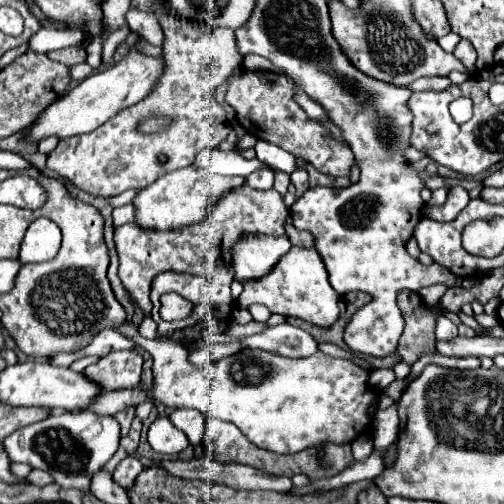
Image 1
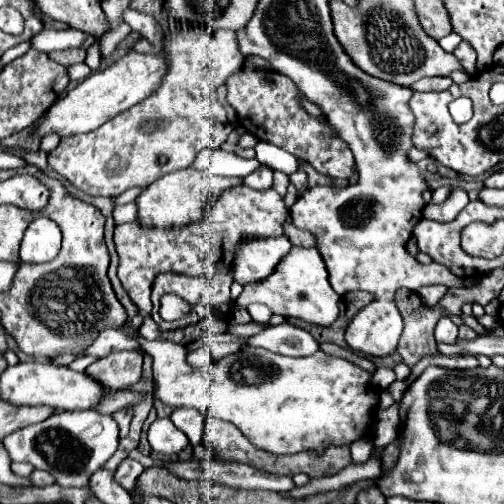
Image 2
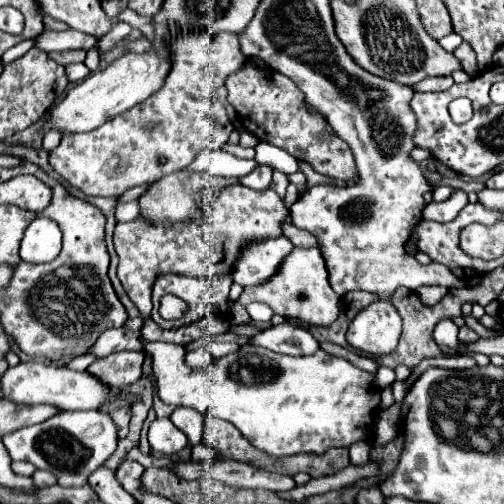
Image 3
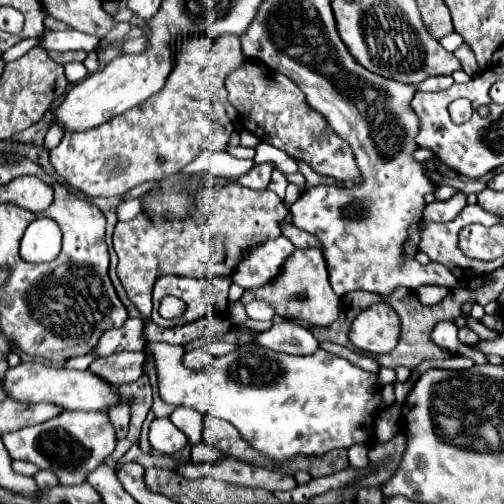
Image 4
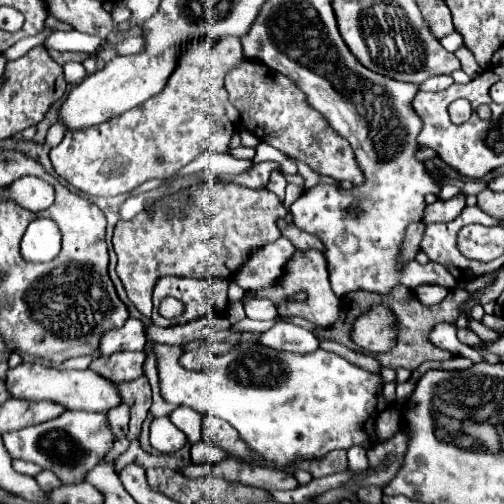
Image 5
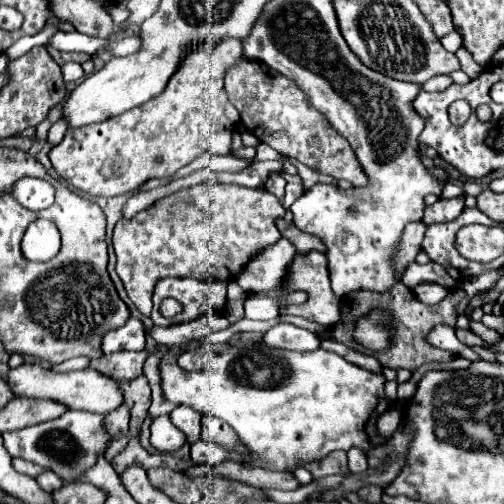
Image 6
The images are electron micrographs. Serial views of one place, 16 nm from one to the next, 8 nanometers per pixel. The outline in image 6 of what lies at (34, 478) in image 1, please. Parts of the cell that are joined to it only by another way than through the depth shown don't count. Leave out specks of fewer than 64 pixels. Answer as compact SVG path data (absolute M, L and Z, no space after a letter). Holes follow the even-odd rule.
M44 472L42 476L36 478L36 482L40 484L40 488L44 488L44 492L54 492L56 488L64 486L64 482L54 472Z

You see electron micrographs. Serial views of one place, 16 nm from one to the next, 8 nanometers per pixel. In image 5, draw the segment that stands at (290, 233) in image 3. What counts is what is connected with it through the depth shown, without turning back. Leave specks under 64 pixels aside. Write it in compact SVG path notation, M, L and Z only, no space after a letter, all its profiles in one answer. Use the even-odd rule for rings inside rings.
M278 220L278 228L280 228L280 232L282 232L282 236L286 236L298 250L302 250L302 252L306 252L306 250L324 250L324 246L322 246L322 242L316 238L316 236L312 236L312 234L306 234L306 232L300 232L294 224L288 224L288 222L284 222L284 220Z

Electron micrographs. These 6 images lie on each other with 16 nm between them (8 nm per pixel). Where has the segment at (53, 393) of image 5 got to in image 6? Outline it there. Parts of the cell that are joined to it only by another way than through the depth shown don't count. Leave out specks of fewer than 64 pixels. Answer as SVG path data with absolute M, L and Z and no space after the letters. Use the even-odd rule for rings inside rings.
M24 364L18 366L14 370L10 370L10 388L12 392L20 398L50 398L50 400L58 400L64 406L68 406L70 410L88 410L88 412L96 412L96 414L110 414L112 410L120 408L124 404L124 394L120 388L120 382L112 380L110 376L104 376L92 368L84 368L78 372L64 372L64 374L56 374L52 370L44 370L38 364Z

